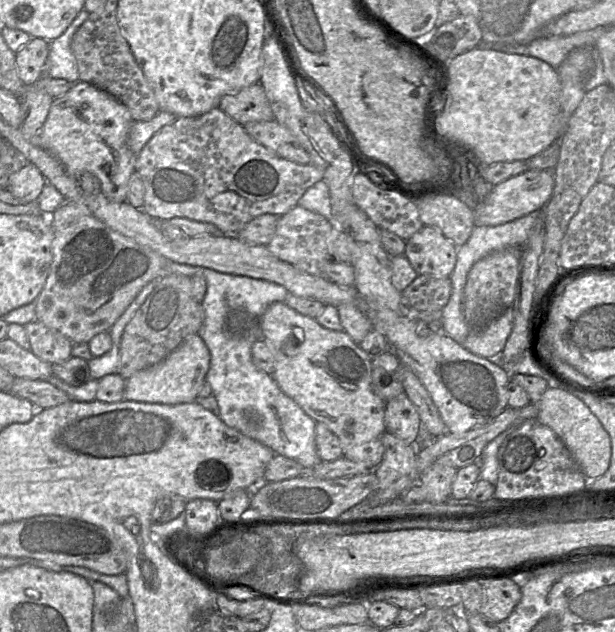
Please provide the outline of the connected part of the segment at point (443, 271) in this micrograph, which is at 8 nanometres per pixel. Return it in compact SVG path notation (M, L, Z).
M424 225L406 241L404 256L418 275L449 278L454 270L457 248L442 232Z

